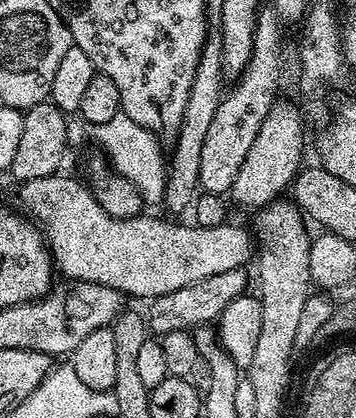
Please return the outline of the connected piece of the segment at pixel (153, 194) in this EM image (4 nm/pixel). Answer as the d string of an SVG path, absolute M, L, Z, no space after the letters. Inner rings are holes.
M120 113L106 123L87 124L84 120L74 118L67 126L67 140L71 147L82 145L87 138L92 138L105 152L117 175L126 178L138 190L145 205L159 205L164 198L166 184L166 158L161 154L159 137L136 122L128 115Z

